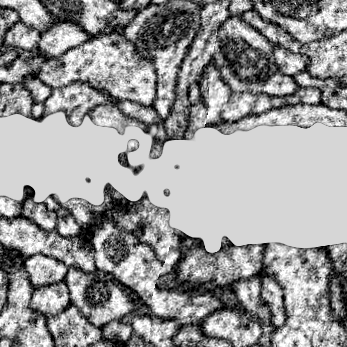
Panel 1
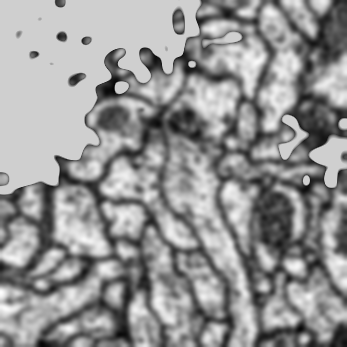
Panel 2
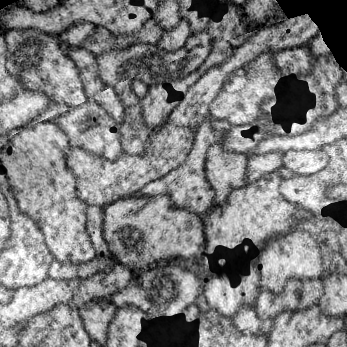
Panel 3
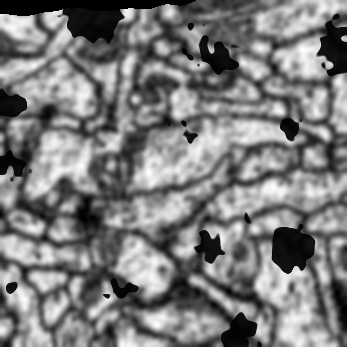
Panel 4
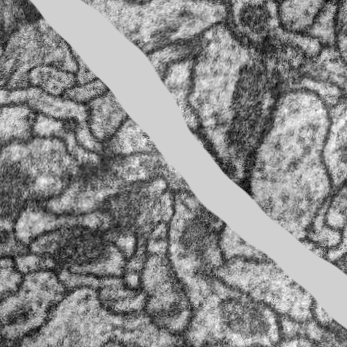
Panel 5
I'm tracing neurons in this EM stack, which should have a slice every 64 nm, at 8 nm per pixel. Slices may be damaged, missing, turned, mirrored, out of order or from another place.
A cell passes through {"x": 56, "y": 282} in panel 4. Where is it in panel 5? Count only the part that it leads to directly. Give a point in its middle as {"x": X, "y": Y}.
{"x": 323, "y": 27}

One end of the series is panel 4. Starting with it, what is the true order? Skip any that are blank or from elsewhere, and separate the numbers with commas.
4, 1, 2, 3, 5

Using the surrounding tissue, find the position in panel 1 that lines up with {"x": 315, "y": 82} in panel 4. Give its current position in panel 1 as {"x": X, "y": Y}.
{"x": 343, "y": 74}

